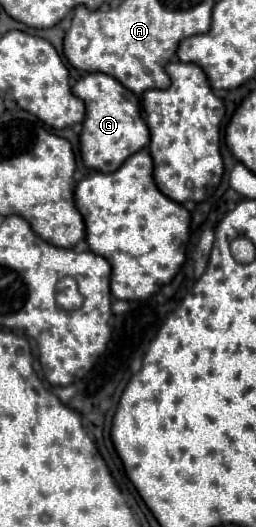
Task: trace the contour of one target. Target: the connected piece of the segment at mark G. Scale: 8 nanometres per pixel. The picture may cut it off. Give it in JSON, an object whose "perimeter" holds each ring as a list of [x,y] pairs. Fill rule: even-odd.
{"perimeter":[[[95,72],[77,80],[73,94],[85,104],[85,120],[79,136],[81,160],[87,168],[95,168],[103,174],[115,172],[125,158],[139,152],[149,144],[149,128],[139,114],[139,100],[133,92],[123,88],[113,76]]]}

